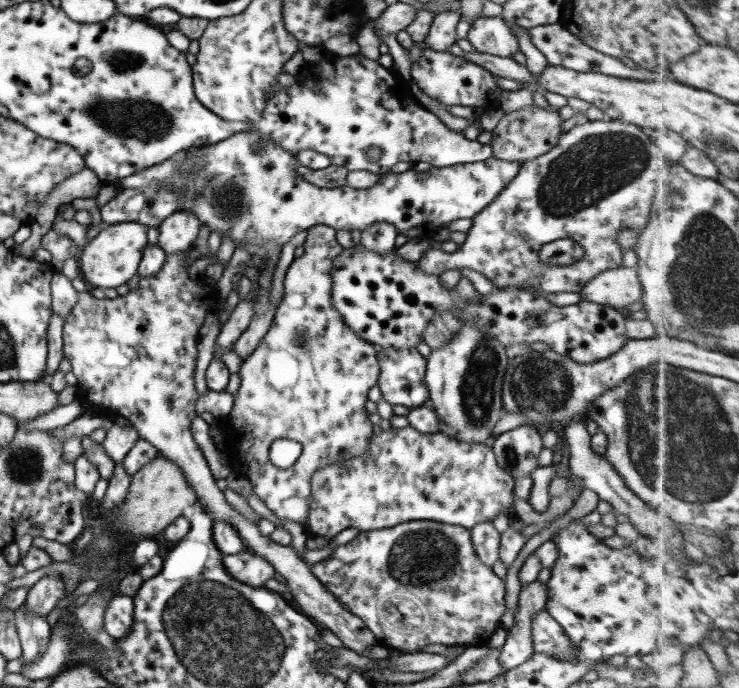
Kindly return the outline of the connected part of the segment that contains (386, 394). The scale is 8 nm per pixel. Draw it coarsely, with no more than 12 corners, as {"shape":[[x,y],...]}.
{"shape":[[416,347],[377,349],[388,404],[427,404],[427,358]]}

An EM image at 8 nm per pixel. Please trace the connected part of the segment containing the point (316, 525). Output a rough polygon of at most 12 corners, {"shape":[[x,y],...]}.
{"shape":[[410,426],[312,475],[304,528],[470,529],[513,506],[489,443]]}

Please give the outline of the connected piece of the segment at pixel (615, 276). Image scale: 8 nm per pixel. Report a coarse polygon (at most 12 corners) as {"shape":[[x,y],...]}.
{"shape":[[630,261],[597,274],[581,300],[623,311],[643,289]]}

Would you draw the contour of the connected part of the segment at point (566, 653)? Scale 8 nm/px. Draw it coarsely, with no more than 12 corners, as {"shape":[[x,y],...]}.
{"shape":[[546,609],[532,616],[536,653],[575,660],[569,636]]}

